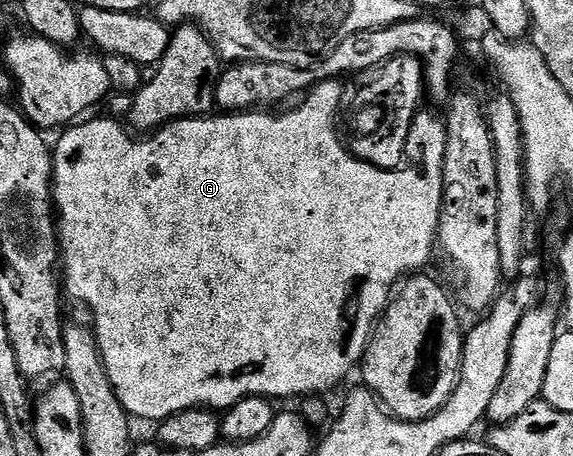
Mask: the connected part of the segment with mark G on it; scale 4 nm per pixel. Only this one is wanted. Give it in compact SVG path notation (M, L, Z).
M340 80L319 81L313 88L304 94L305 101L298 100L294 109L289 109L286 113L281 111L242 111L239 113L226 113L224 115L206 115L204 117L182 117L180 121L171 121L167 125L162 125L160 129L150 132L148 135L134 135L124 124L117 121L108 121L101 117L98 121L82 120L72 127L66 128L60 134L57 146L52 146L53 154L53 188L51 190L51 201L55 206L55 233L59 238L59 252L61 254L61 265L63 266L63 289L73 301L78 301L81 305L86 305L93 312L91 328L93 334L97 336L97 346L101 352L101 362L107 371L107 379L111 379L111 387L123 403L125 412L130 418L141 421L153 421L160 423L173 417L176 413L182 413L188 409L200 409L202 407L210 411L224 411L230 409L239 399L244 397L267 397L278 399L277 397L302 397L308 399L314 395L325 395L328 389L336 387L340 381L345 381L349 377L349 372L356 370L360 366L361 360L365 357L365 348L373 337L373 329L377 326L377 321L389 305L389 298L395 292L395 286L402 279L417 275L421 269L433 257L433 245L438 244L439 238L437 229L441 225L441 196L443 195L443 159L445 158L445 148L447 147L447 131L445 122L440 116L433 113L418 112L417 118L413 120L413 126L409 132L409 138L405 141L403 156L409 160L409 166L401 169L398 173L392 173L389 169L381 169L380 164L371 161L361 161L358 157L349 152L346 142L341 142L341 137L337 134L337 108L341 105L341 84Z

